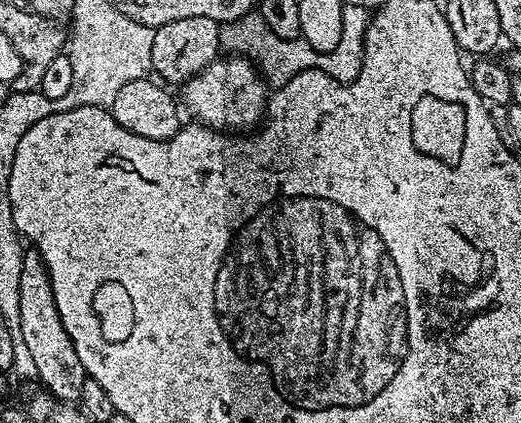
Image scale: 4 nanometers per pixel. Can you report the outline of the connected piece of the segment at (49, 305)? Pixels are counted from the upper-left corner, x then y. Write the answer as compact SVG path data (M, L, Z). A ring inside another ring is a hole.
M36 251L26 252L21 258L19 275L19 327L16 332L27 343L31 359L35 362L36 380L41 380L44 392L57 398L62 403L73 403L78 400L86 379L83 363L75 355L75 347L59 319L55 299L51 291L51 279L41 254Z

